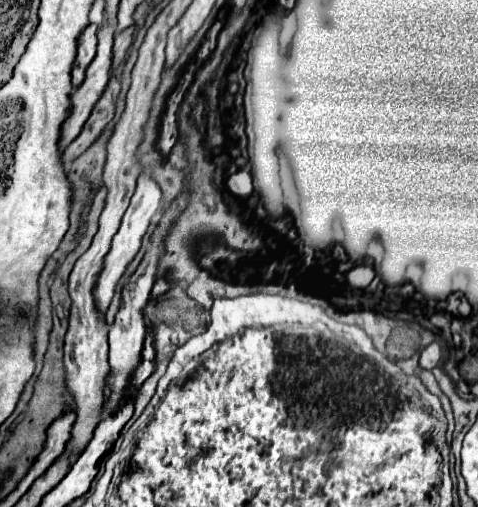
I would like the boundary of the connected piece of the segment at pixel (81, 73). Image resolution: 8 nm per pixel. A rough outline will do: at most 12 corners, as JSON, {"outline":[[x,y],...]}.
{"outline":[[89,25],[73,63],[73,87],[85,79],[85,69],[95,59],[97,25]]}

